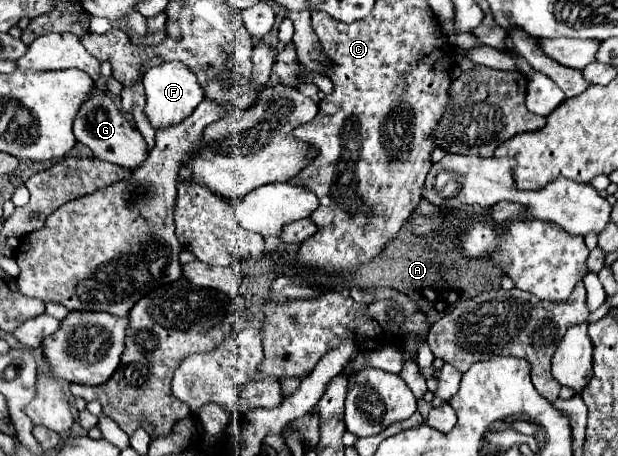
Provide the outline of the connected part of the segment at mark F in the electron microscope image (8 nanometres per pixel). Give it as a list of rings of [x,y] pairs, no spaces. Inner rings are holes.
[[[179,61],[151,67],[143,77],[143,87],[147,95],[145,115],[155,131],[181,123],[203,101],[203,89],[197,85],[197,77],[193,77],[193,73],[189,73],[189,69],[185,69],[185,65],[181,65]]]

